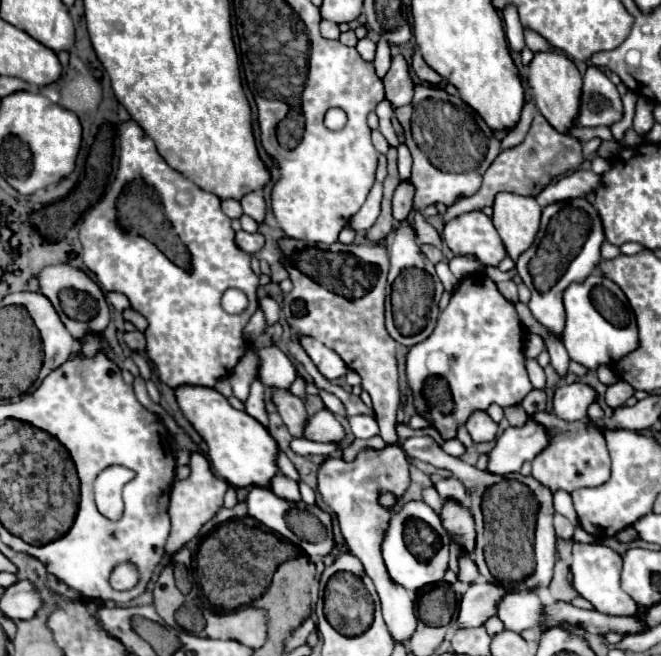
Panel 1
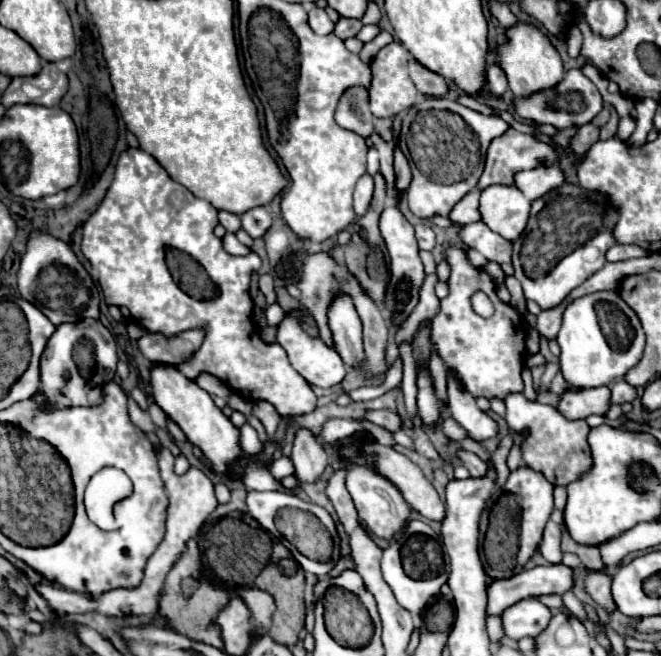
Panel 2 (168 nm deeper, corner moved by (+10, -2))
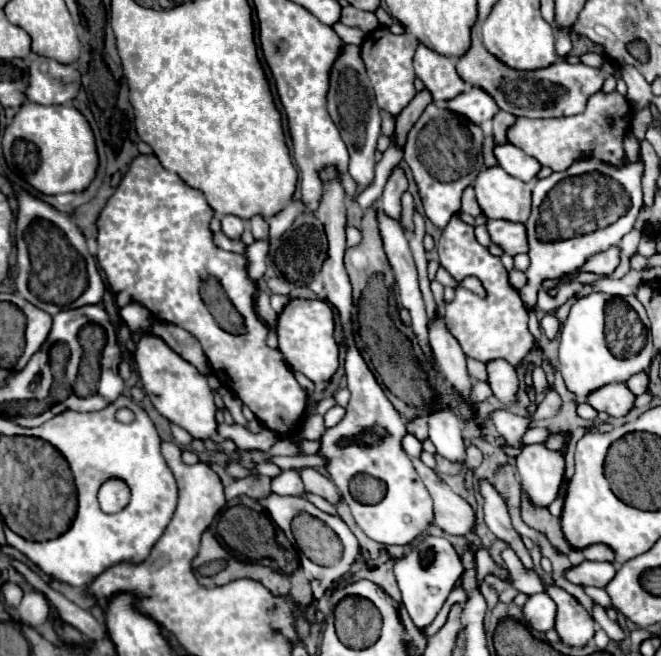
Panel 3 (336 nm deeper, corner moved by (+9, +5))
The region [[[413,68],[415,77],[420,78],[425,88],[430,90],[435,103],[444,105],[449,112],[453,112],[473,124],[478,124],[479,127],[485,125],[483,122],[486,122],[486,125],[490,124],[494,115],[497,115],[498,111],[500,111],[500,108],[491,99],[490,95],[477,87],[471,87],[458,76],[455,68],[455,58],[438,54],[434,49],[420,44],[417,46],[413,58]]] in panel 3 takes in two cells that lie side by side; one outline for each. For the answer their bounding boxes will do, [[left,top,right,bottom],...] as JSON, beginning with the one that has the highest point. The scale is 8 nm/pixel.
[[413,44,471,105],[444,87,500,127]]

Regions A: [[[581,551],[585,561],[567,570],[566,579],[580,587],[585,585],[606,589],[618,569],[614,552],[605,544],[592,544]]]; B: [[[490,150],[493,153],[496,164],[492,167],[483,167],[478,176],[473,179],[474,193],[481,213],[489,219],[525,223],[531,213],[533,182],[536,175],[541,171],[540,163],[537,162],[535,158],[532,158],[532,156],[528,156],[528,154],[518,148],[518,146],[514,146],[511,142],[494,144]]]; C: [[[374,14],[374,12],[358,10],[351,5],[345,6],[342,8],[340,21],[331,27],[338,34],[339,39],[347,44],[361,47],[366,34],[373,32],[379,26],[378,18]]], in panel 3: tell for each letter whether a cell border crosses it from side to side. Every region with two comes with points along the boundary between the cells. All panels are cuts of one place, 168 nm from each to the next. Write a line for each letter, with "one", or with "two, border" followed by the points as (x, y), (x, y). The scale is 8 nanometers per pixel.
A: two, border (585, 560), (607, 560), (615, 563)
B: two, border (496, 163), (507, 173), (523, 181), (532, 182)
C: two, border (339, 21), (347, 25), (359, 27), (366, 33)

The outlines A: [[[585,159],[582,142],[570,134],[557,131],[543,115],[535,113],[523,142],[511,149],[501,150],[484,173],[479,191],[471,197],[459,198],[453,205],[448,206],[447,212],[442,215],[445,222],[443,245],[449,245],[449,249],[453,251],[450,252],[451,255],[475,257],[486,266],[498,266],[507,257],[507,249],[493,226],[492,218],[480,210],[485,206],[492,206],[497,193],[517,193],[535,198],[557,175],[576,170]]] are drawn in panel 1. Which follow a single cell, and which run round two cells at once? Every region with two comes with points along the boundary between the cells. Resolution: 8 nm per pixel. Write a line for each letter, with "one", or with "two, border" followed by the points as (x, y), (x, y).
A: two, border (479, 210), (463, 212), (445, 223)

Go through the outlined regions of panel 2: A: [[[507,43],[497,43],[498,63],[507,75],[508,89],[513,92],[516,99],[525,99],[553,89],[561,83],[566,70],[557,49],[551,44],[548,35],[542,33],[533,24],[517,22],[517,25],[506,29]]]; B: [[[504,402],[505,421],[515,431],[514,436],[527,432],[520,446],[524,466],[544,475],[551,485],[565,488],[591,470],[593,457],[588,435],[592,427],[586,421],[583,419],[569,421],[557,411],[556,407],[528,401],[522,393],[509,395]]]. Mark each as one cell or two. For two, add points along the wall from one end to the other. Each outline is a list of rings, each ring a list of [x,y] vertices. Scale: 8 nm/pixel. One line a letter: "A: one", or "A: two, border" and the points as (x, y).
A: one
B: one

